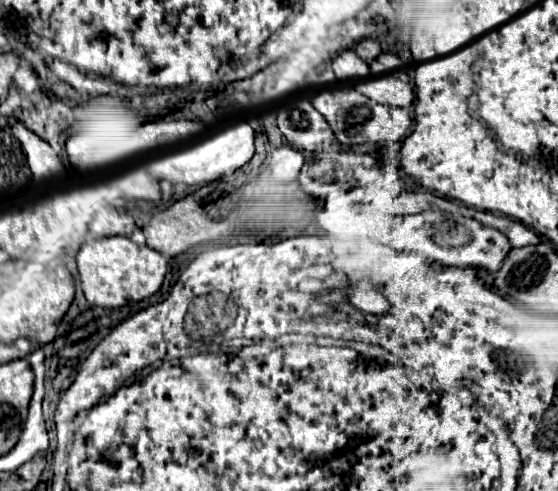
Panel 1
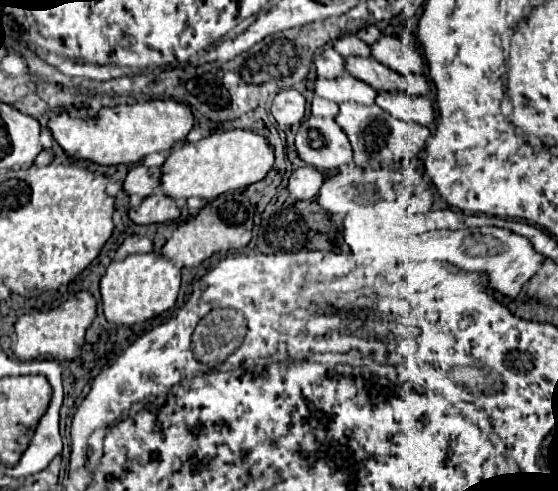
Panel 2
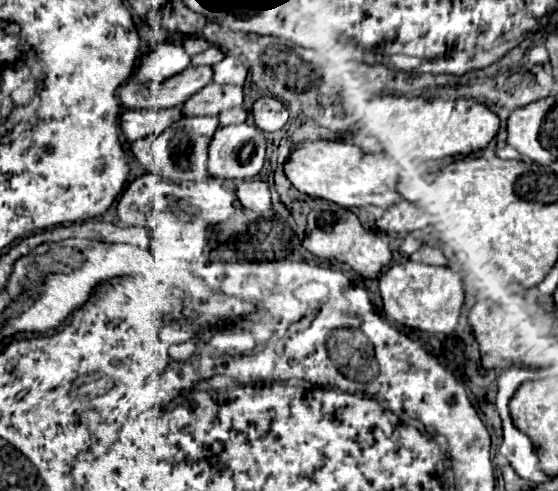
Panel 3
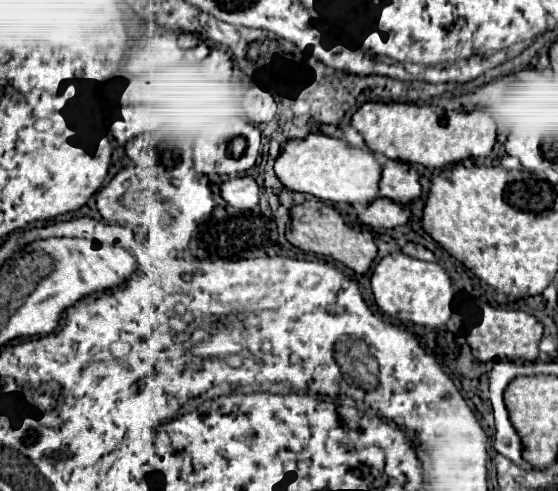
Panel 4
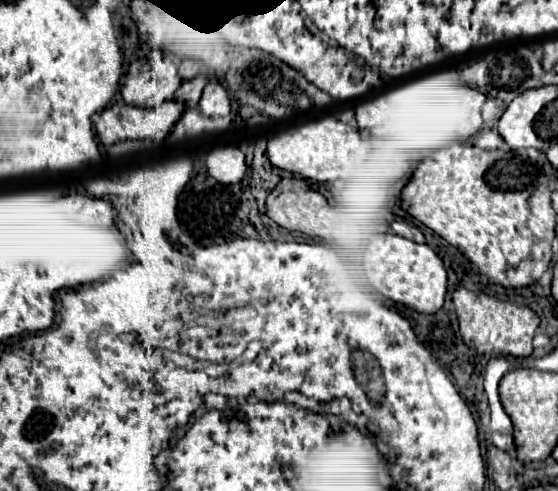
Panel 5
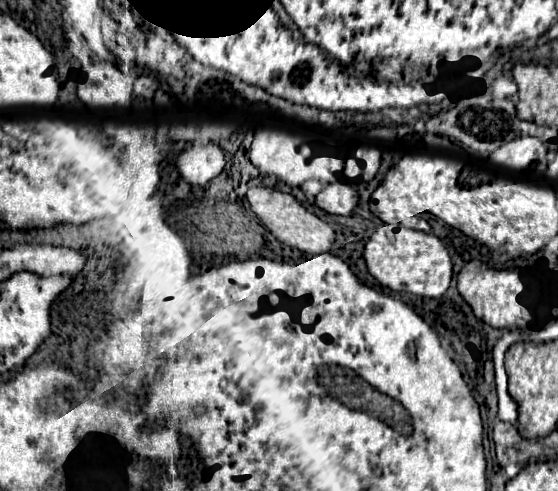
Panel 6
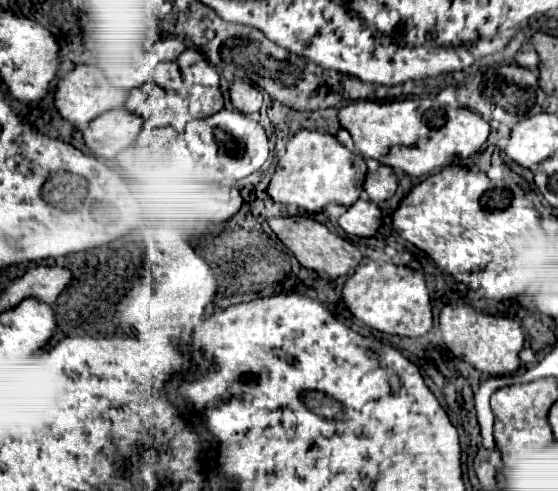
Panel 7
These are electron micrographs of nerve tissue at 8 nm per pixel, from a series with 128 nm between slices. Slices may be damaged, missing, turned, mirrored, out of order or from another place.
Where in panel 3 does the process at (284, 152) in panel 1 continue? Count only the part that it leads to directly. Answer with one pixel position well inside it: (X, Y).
(255, 195)

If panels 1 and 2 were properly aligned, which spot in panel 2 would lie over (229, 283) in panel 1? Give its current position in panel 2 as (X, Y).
(243, 292)

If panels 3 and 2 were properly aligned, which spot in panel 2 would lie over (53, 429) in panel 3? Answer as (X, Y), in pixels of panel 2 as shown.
(509, 421)

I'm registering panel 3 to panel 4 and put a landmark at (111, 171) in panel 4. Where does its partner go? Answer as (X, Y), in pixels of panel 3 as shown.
(116, 179)

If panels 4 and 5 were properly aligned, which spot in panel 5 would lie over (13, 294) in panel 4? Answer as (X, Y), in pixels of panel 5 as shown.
(9, 273)

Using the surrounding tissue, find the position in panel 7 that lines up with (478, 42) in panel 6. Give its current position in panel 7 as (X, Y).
(502, 16)

